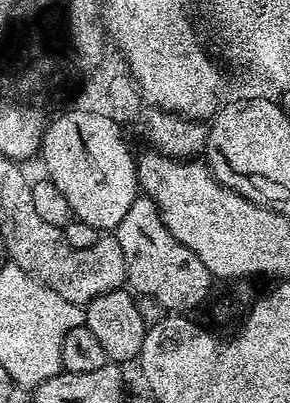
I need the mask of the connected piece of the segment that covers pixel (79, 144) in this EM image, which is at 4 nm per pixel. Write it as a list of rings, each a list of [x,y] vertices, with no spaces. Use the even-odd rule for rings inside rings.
[[[70,108],[54,123],[45,127],[40,147],[40,159],[46,165],[45,177],[68,199],[68,208],[72,208],[74,218],[84,224],[92,224],[100,232],[117,231],[120,220],[132,208],[135,198],[139,197],[138,168],[136,158],[130,155],[126,142],[122,139],[123,127],[106,116],[93,112],[82,112]]]

